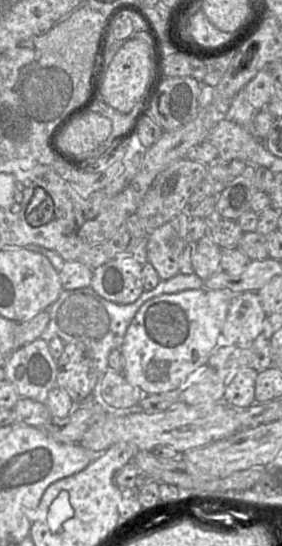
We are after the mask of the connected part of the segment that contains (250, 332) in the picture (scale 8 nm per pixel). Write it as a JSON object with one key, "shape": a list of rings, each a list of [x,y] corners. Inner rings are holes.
{"shape":[[[257,292],[237,293],[221,331],[224,344],[251,347],[253,341],[263,333],[265,317]]]}

